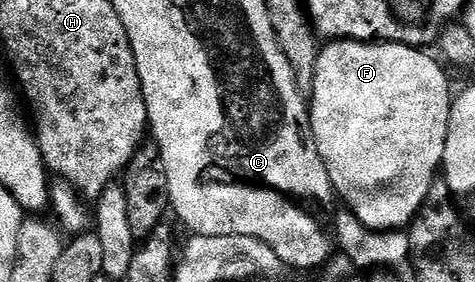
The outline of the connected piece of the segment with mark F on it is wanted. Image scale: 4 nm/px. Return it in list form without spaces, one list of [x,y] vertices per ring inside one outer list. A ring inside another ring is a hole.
[[[334,40],[326,43],[317,53],[315,82],[309,104],[309,121],[313,127],[313,145],[327,166],[334,193],[339,197],[340,203],[342,200],[346,204],[344,207],[352,212],[363,226],[378,233],[392,233],[392,228],[408,229],[419,209],[425,205],[425,199],[431,190],[433,181],[439,176],[443,150],[447,142],[447,126],[449,125],[449,111],[453,105],[453,96],[451,91],[449,92],[449,80],[445,77],[444,70],[428,56],[429,54],[428,51],[412,48],[406,44],[367,40]]]

